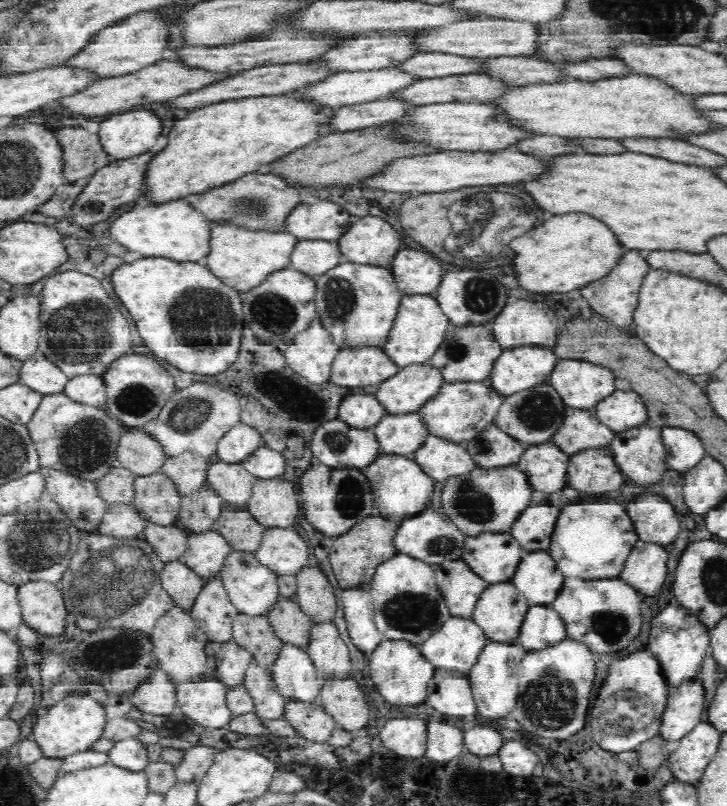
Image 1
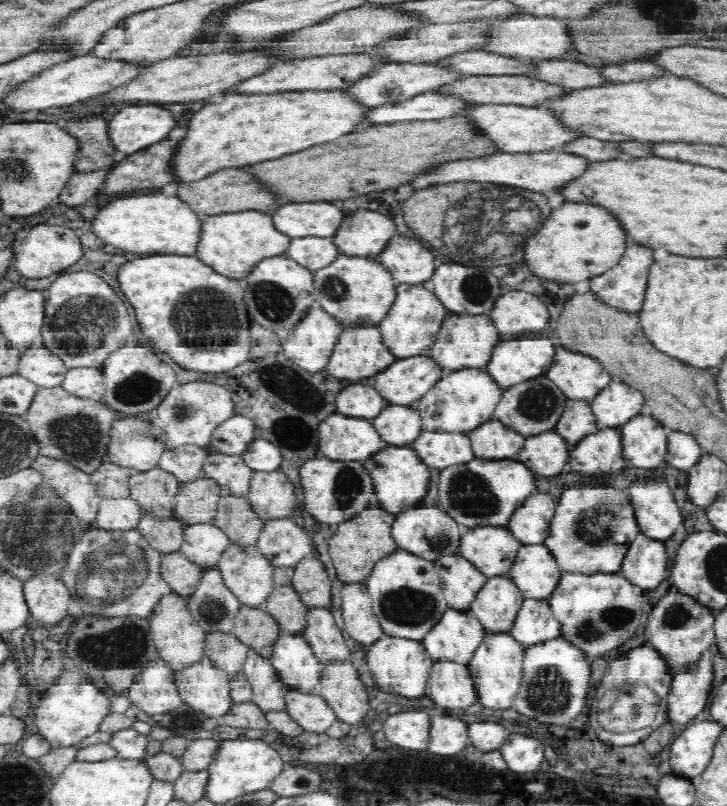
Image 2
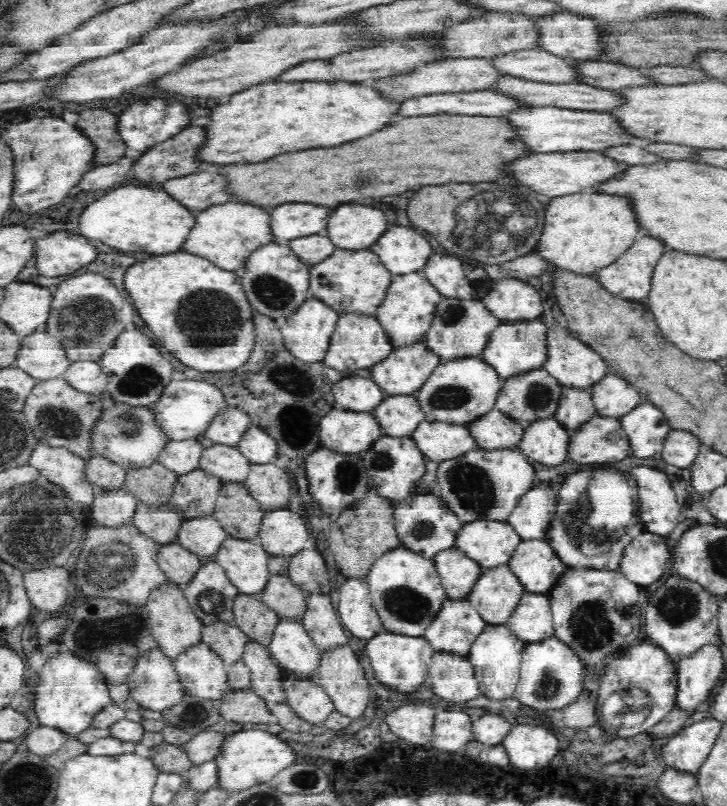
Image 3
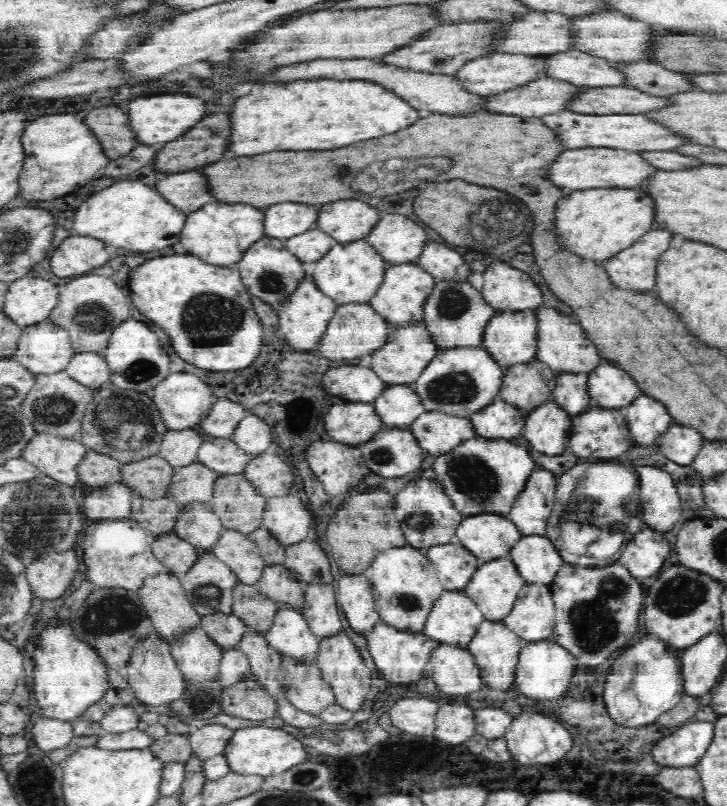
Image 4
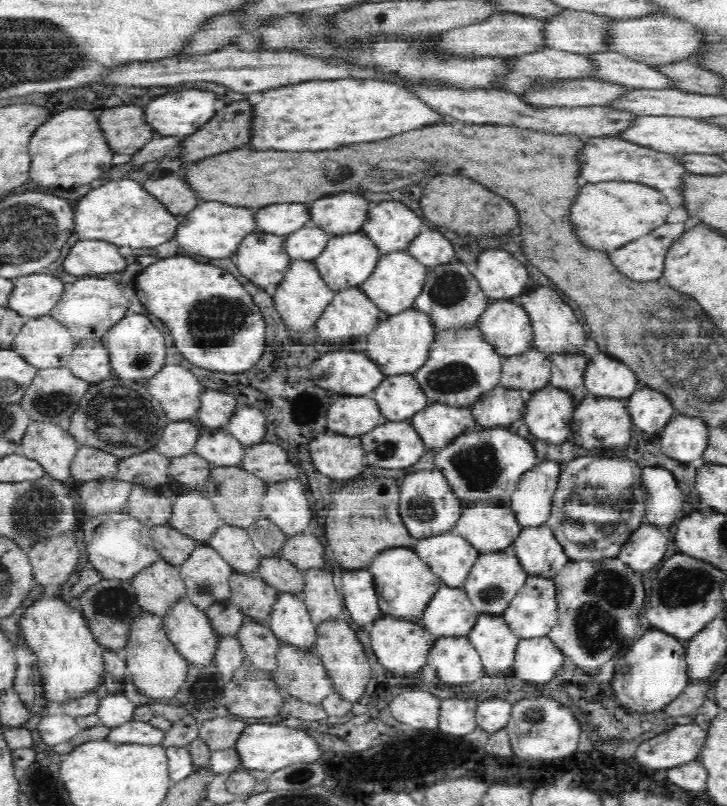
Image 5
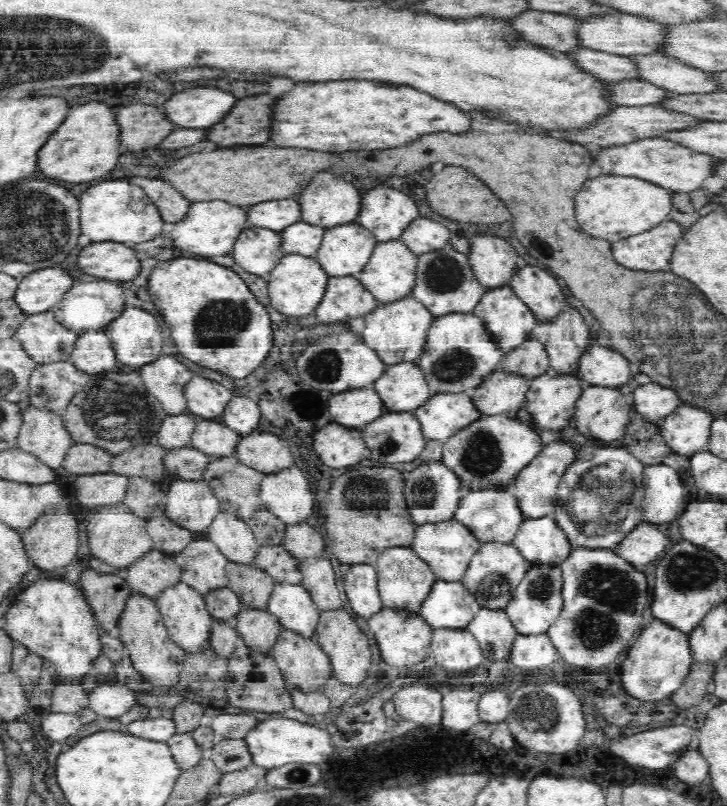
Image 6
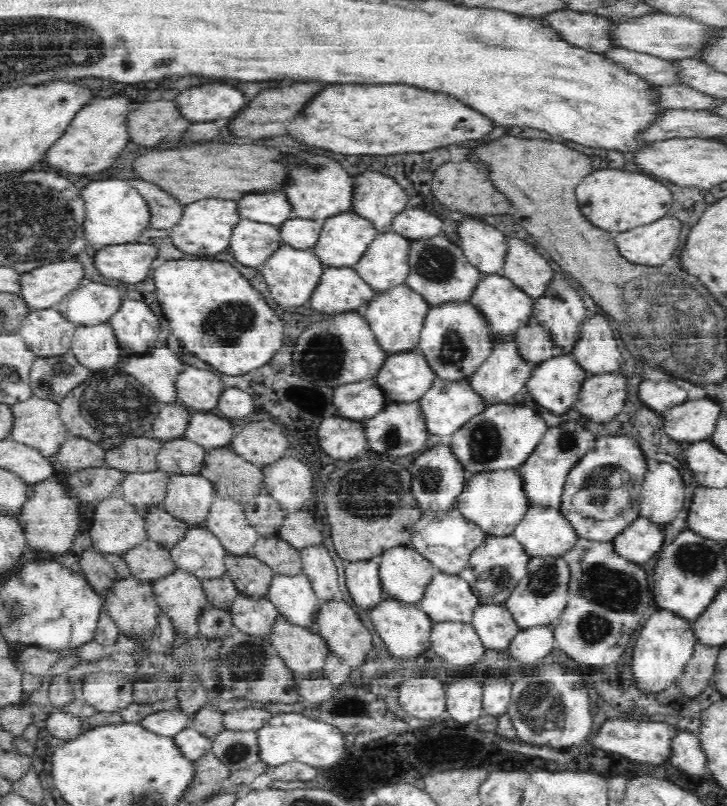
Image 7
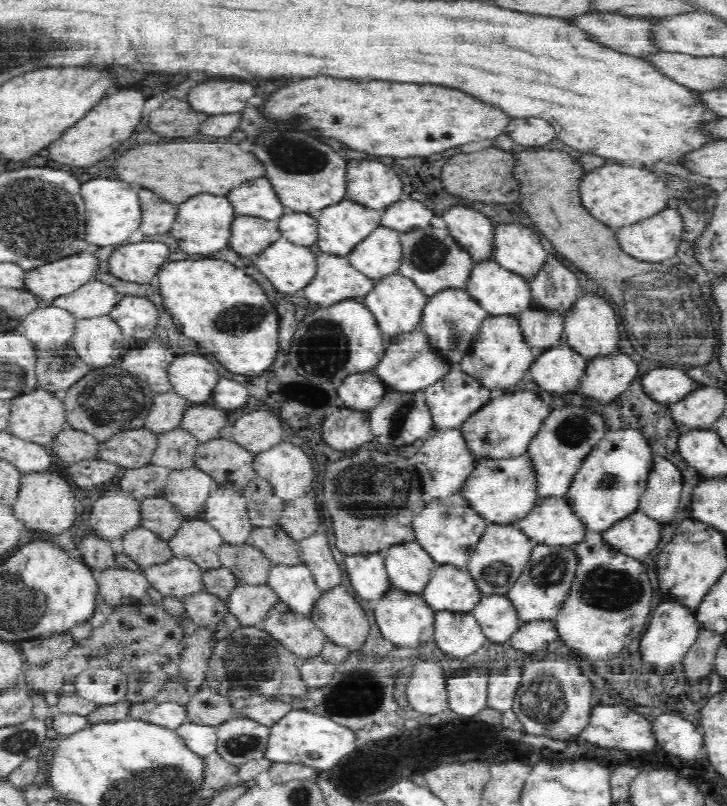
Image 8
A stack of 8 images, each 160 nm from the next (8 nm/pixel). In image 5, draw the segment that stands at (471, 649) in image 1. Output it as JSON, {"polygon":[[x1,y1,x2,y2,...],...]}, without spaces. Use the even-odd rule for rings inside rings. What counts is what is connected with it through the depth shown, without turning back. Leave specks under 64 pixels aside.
{"polygon":[[441,583,426,606,420,623,438,636,468,635,480,613,462,587]]}

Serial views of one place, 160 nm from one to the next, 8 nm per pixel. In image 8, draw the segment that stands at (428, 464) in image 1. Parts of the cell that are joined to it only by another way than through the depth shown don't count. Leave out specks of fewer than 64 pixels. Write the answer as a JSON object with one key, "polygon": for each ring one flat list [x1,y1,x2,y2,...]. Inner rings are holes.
{"polygon":[[457,365,452,366,444,378,424,388,427,403,433,416,436,427,458,426,470,418,481,406,484,406,496,393,493,389,484,386,480,380,467,374]]}

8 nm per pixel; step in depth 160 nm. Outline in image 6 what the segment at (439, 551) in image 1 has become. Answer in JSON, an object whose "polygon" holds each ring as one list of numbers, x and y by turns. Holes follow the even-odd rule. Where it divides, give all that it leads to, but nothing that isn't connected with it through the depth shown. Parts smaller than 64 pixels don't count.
{"polygon":[[434,460,429,464,420,464,418,468,405,472,404,475,404,496,416,524,442,522,454,518,455,510,466,491,459,475,452,471,452,468,442,463,442,460]]}

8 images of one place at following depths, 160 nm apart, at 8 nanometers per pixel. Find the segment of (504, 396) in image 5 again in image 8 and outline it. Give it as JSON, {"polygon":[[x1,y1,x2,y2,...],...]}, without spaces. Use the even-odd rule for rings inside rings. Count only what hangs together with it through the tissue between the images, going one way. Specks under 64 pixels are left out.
{"polygon":[[489,314,482,320,478,332,474,334,472,346,468,348,468,353,460,358,457,366,495,393,502,393,525,382,534,361,535,356,524,337,523,328,520,327,519,314]]}

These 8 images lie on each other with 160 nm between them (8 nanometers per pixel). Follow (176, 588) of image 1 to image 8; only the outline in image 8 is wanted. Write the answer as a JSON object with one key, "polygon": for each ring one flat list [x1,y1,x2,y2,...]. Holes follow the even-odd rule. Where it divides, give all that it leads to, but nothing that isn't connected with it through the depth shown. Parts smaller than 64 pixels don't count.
{"polygon":[[162,495,143,498,140,500,140,506,140,524,158,534,165,541,172,538,174,532,180,528,180,525,186,519,186,515]]}

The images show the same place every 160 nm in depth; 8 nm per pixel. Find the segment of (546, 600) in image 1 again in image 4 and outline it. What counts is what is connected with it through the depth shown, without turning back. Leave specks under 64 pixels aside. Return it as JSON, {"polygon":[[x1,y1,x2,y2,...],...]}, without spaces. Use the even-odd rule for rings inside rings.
{"polygon":[[526,534,508,552,522,578,551,584,565,563,559,550,544,534]]}

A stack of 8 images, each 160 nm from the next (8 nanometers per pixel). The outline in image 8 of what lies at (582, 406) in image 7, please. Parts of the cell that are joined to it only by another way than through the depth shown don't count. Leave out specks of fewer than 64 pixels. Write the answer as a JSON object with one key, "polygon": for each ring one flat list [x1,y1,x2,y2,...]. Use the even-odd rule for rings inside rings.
{"polygon":[[619,346,608,354,596,354,594,358,587,360,580,381,581,394,610,402,628,388,628,384,632,383,638,374,638,364,630,354,618,353,618,349]]}

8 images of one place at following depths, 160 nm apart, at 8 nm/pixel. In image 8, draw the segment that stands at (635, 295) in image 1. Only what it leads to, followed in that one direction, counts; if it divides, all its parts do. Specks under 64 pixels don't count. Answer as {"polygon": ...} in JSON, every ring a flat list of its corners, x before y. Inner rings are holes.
{"polygon":[[664,208,644,220,615,229,615,239,624,252,648,262,662,262,678,252,683,233,679,210]]}

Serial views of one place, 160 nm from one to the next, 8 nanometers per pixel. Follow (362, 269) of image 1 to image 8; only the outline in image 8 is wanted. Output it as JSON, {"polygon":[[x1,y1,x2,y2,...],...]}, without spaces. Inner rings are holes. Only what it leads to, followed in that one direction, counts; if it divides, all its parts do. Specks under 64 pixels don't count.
{"polygon":[[342,198,325,206,316,213,319,239,322,250,346,255,356,242,366,238,380,225,384,209,366,206,355,199]]}

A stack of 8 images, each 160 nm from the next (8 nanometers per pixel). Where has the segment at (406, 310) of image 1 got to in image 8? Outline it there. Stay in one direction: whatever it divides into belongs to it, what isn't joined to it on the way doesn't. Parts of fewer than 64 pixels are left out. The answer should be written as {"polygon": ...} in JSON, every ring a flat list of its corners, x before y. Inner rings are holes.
{"polygon":[[378,226,366,238,356,242,345,256,352,266,376,281,397,272,402,254,398,231]]}

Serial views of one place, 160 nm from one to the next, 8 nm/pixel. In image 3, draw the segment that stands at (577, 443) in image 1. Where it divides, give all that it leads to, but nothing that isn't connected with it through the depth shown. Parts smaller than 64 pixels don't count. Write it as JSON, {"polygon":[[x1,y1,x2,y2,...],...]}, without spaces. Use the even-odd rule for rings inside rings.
{"polygon":[[563,386,557,402,555,417,570,432,576,430,588,418,592,418,592,414,596,412,590,389,580,386]]}

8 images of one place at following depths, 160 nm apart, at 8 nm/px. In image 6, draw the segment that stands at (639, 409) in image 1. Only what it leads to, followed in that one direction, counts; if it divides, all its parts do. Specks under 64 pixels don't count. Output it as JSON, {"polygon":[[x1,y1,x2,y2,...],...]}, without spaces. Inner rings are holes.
{"polygon":[[593,340,584,348,577,362,577,373,590,385,620,386,626,383,634,371,633,365,623,353,600,346]]}

